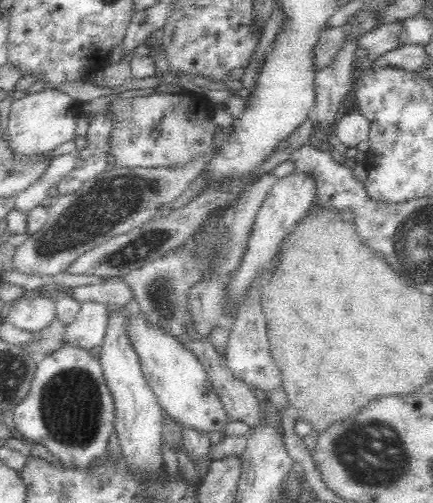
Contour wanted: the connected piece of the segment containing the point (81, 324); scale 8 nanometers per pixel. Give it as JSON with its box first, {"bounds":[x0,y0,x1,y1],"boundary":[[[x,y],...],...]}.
{"bounds":[66,300,109,349],"boundary":[[[84,300],[73,322],[66,328],[70,346],[93,349],[103,343],[109,324],[109,308],[101,302]]]}

